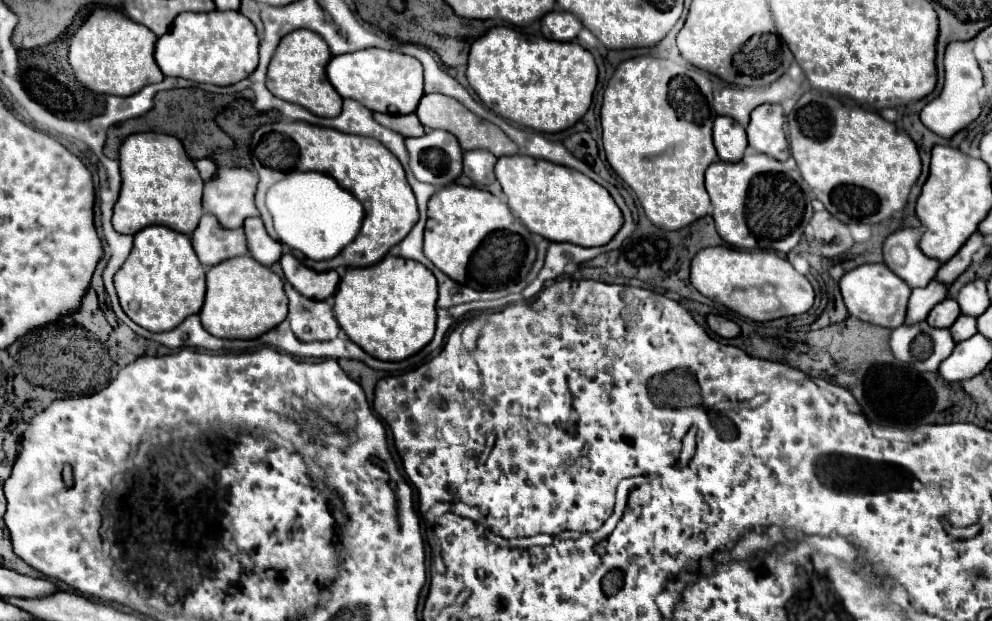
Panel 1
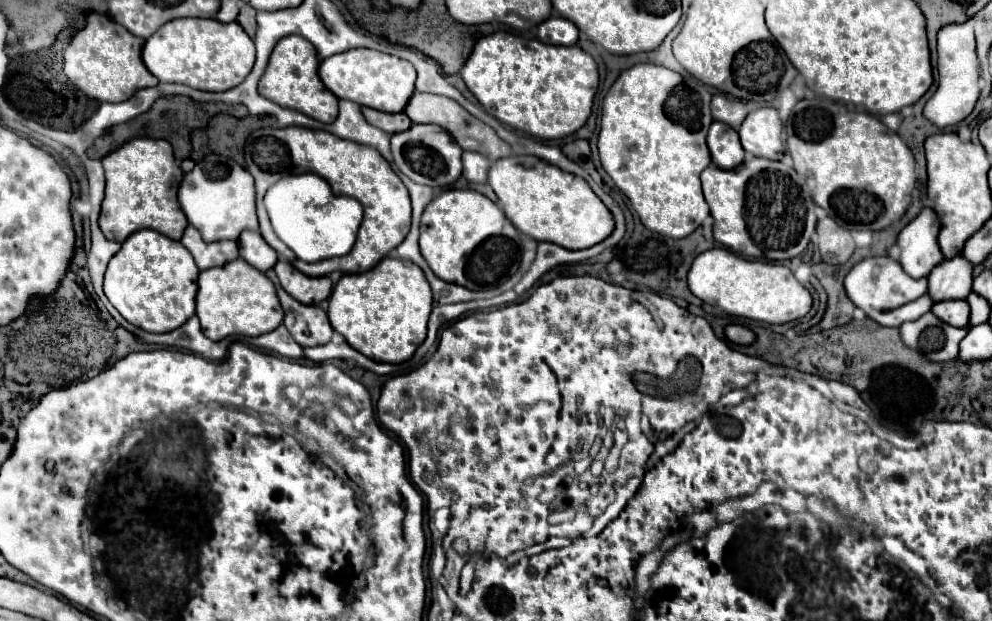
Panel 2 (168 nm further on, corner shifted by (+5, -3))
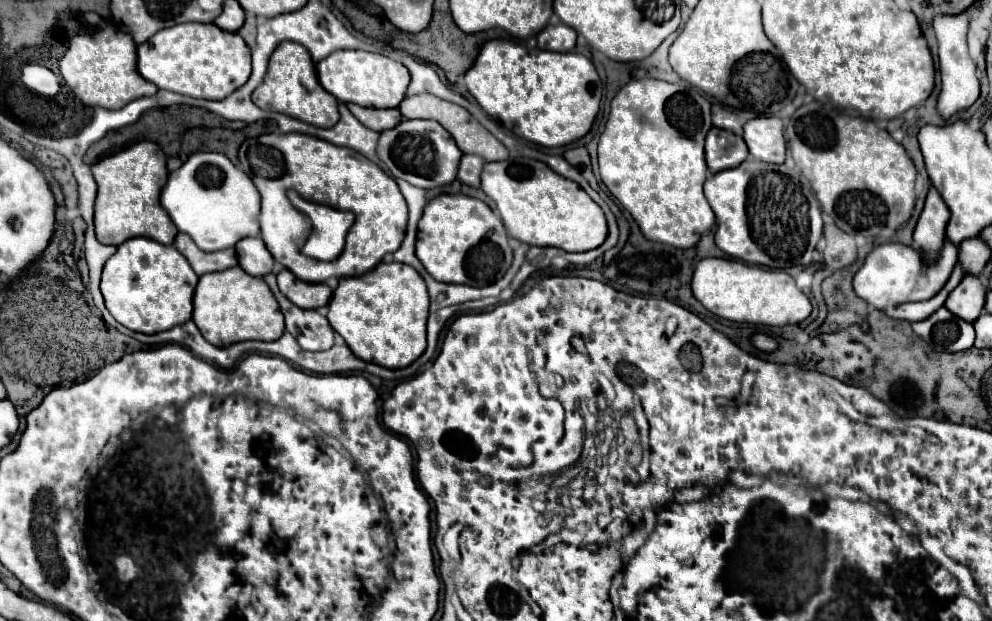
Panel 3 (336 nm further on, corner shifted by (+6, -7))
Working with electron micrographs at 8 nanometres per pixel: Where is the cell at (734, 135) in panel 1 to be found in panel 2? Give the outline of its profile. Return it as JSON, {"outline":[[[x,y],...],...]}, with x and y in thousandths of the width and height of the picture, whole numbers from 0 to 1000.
{"outline":[[[719,195],[715,217],[713,217],[713,233],[717,243],[717,256],[723,269],[737,272],[749,262],[751,243],[745,227],[745,214],[739,205],[733,205],[727,195]]]}

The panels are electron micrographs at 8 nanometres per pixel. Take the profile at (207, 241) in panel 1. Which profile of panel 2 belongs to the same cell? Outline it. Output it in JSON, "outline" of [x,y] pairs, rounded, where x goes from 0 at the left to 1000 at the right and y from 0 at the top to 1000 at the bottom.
{"outline":[[[189,366],[182,391],[191,401],[191,407],[195,411],[199,430],[205,433],[213,433],[213,430],[223,430],[231,420],[241,417],[241,395],[239,388],[217,388],[217,391],[205,391],[201,372],[197,372],[197,366]]]}

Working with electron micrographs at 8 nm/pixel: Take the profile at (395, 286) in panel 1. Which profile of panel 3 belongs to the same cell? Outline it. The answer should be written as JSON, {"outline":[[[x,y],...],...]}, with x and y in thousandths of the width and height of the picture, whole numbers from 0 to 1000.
{"outline":[[[381,424],[375,436],[363,443],[363,446],[351,446],[343,449],[341,465],[335,472],[335,481],[331,488],[331,517],[333,527],[343,536],[365,581],[385,588],[389,594],[405,594],[411,591],[415,581],[419,581],[427,562],[429,562],[429,517],[431,517],[431,491],[433,481],[429,475],[429,456],[417,436],[413,427],[405,424]]]}

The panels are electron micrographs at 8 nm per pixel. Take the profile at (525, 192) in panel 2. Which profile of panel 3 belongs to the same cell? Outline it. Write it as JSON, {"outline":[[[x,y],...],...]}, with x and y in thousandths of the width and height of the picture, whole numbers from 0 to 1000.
{"outline":[[[540,256],[490,262],[486,275],[486,304],[500,327],[500,337],[508,356],[512,378],[526,391],[540,395],[540,398],[563,398],[569,404],[595,404],[605,398],[613,378],[611,349],[605,330],[599,327],[583,295],[569,288],[567,282],[558,279],[556,272],[552,272],[548,262]]]}

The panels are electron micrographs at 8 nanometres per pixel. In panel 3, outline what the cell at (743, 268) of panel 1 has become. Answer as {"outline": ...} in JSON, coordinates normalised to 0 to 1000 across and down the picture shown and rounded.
{"outline":[[[712,414],[702,427],[698,449],[700,478],[720,507],[762,523],[796,523],[810,517],[817,501],[817,481],[802,462],[800,449],[788,433],[768,433],[742,417]]]}

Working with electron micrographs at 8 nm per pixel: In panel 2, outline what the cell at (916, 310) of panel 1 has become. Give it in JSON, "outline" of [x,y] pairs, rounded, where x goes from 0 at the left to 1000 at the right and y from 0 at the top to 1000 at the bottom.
{"outline":[[[965,407],[959,417],[951,417],[936,440],[936,475],[943,485],[955,481],[975,481],[981,462],[981,427]]]}

